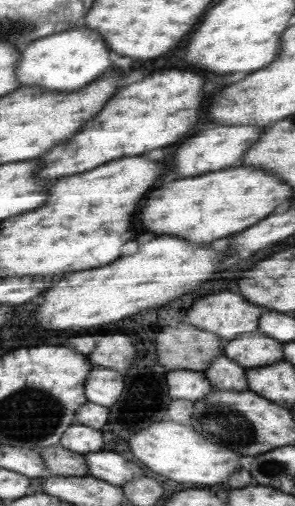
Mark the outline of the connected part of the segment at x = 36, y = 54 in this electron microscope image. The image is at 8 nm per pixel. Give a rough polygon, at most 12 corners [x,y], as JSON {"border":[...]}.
{"border":[[77,28],[21,50],[17,80],[73,92],[111,68],[97,32]]}

